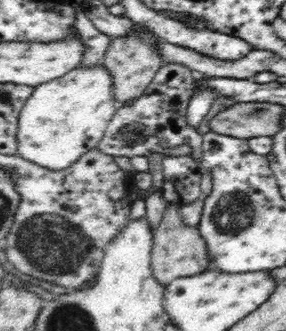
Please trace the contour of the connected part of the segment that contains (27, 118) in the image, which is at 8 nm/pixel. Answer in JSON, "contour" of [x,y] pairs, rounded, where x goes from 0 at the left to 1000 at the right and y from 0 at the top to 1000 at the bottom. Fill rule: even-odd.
{"contour":[[[360,196],[315,205],[273,199],[210,236],[122,260],[112,290],[91,302],[66,338],[59,465],[84,483],[175,517],[206,520],[255,502],[287,465],[339,447],[378,372],[406,344],[413,308],[395,293],[392,263],[395,242]]]}

